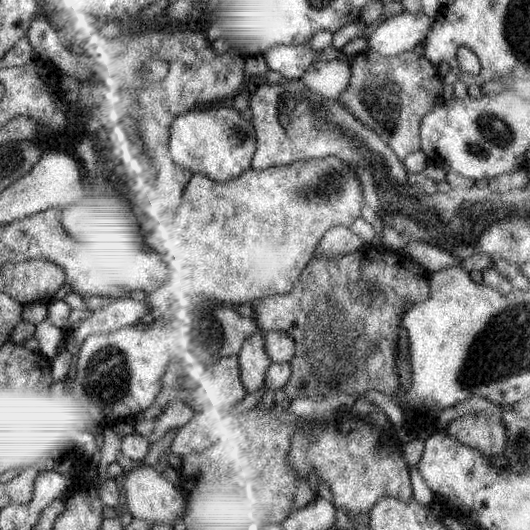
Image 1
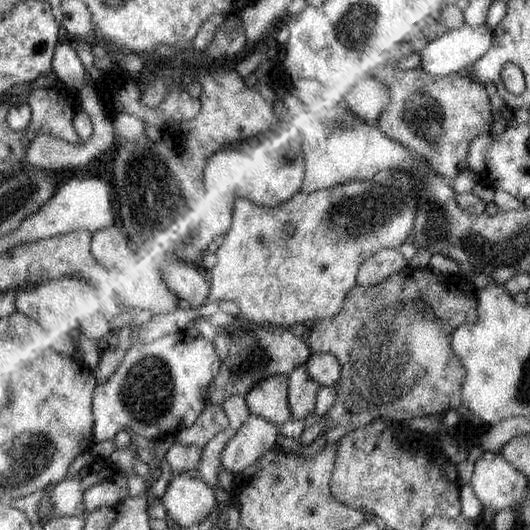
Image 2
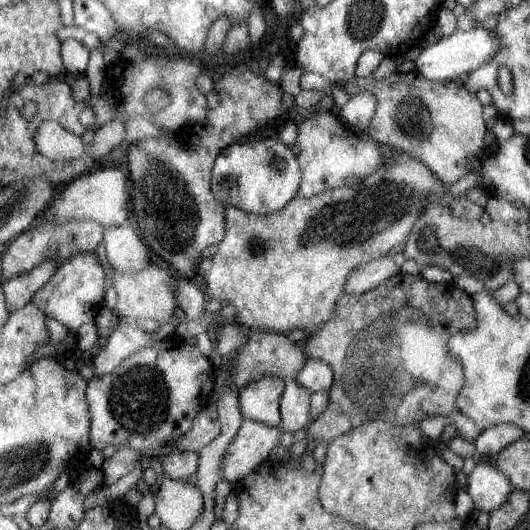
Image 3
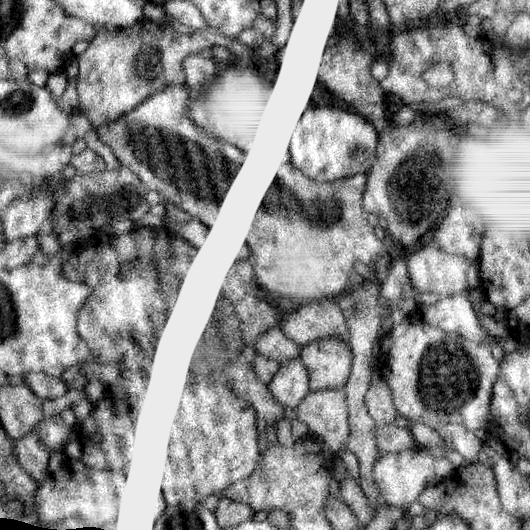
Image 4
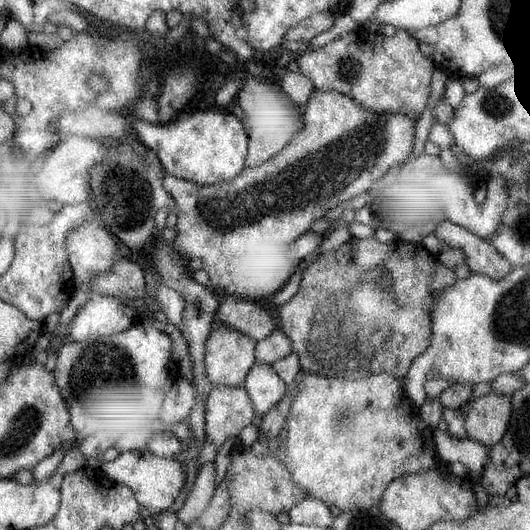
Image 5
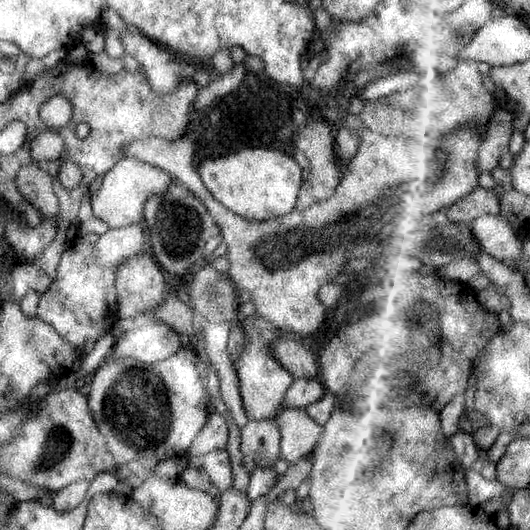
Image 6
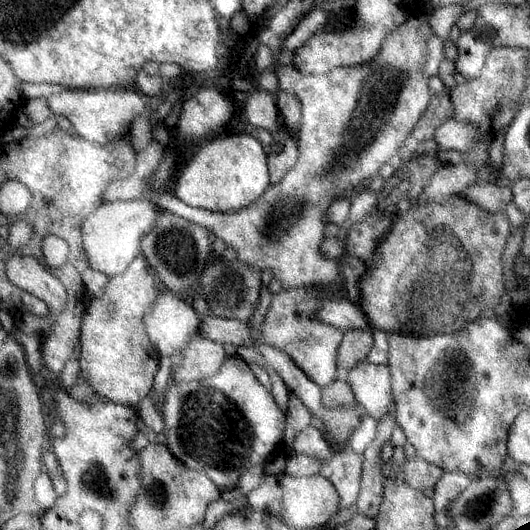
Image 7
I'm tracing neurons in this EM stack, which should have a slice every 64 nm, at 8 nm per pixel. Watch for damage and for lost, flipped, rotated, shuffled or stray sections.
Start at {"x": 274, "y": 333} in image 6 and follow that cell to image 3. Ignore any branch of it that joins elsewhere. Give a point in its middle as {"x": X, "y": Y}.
{"x": 260, "y": 401}

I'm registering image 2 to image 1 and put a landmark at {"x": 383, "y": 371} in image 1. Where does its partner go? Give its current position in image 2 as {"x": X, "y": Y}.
{"x": 431, "y": 391}

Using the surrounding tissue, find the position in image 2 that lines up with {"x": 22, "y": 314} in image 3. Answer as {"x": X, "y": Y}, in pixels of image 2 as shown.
{"x": 15, "y": 321}

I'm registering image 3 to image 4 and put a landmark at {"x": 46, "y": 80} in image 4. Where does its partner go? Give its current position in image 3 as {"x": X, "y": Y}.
{"x": 519, "y": 132}

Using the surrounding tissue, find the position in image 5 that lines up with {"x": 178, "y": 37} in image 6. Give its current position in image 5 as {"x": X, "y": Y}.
{"x": 114, "y": 8}

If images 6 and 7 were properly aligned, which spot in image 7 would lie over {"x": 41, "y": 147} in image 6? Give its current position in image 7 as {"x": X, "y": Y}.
{"x": 14, "y": 236}

